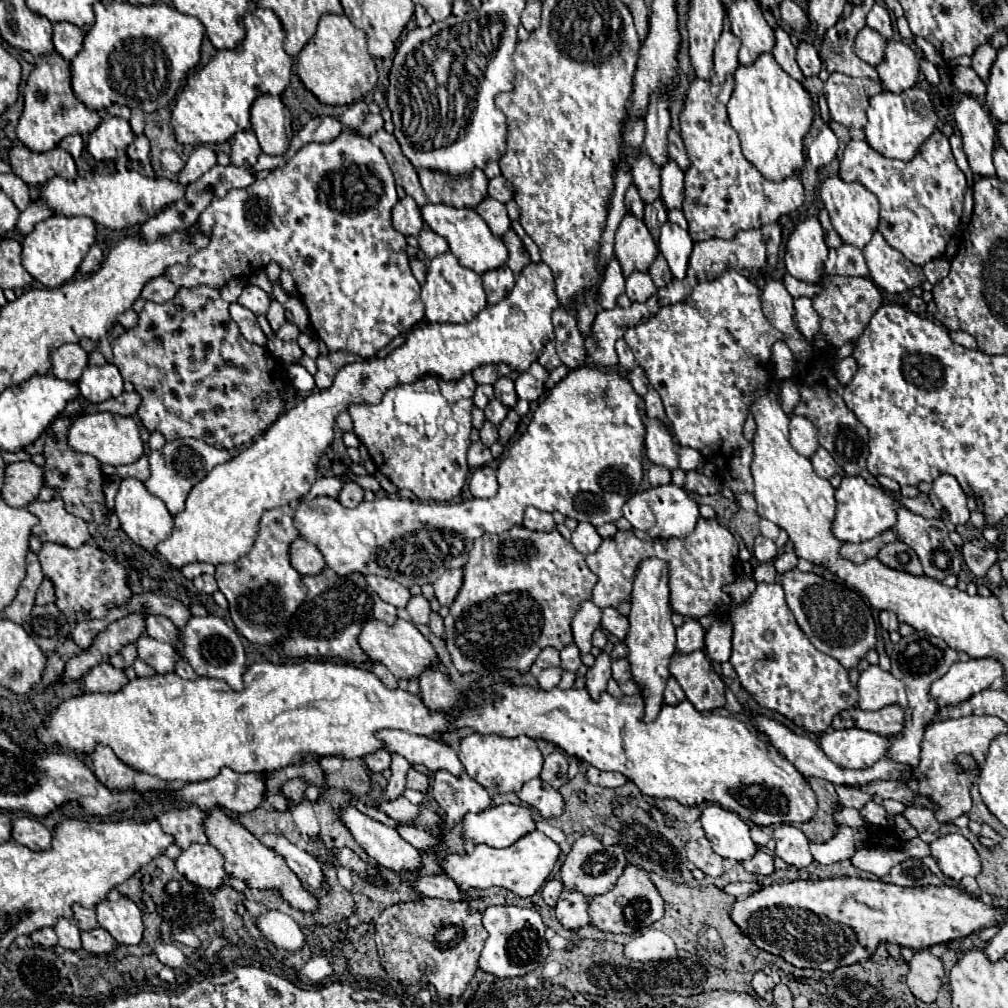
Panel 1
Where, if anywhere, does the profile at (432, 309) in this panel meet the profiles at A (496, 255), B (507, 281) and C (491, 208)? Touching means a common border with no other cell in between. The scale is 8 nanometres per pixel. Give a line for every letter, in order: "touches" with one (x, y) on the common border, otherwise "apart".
A: touches (461, 264)
B: touches (484, 290)
C: apart

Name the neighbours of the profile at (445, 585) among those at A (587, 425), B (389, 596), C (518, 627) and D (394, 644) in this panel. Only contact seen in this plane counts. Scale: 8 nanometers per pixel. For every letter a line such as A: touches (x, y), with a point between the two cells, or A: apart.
A: touches (444, 571)
B: apart
C: touches (461, 587)
D: apart

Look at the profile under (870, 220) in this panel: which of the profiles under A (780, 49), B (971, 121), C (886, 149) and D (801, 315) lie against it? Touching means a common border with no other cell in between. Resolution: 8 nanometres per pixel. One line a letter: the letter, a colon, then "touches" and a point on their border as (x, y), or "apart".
A: apart
B: apart
C: apart
D: apart

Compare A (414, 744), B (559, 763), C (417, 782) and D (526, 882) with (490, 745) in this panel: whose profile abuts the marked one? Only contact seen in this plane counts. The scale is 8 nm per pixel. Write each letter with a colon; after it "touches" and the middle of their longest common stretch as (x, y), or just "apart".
A: touches (459, 759)
B: touches (542, 767)
C: apart
D: apart

